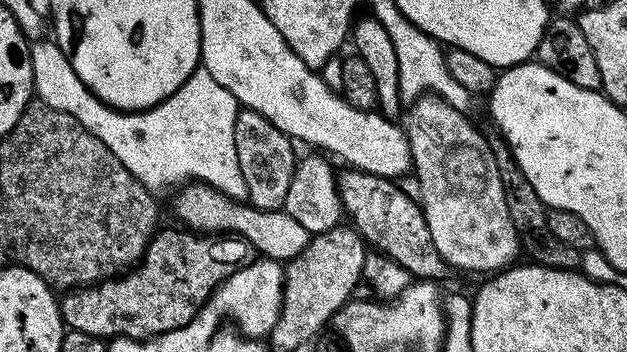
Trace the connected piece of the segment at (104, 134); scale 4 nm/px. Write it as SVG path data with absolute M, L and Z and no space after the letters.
M56 43L34 44L29 50L33 68L33 87L40 104L50 105L59 111L67 111L99 143L103 143L151 191L169 189L172 185L200 183L217 189L234 201L244 202L247 187L243 183L243 171L239 171L239 159L235 155L235 119L239 112L237 100L219 87L215 79L203 67L197 70L165 101L155 107L142 109L140 113L122 113L112 109L94 95L75 75L71 63Z

